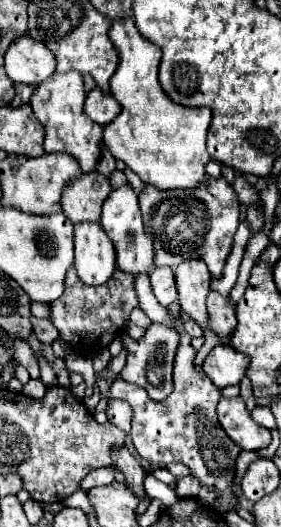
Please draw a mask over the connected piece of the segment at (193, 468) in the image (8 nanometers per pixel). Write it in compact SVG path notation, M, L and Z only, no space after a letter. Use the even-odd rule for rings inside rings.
M140 274L135 278L135 290L139 307L150 317L152 322L166 323L178 329L180 333L180 347L174 361L174 389L164 401L152 401L148 393L132 383L126 383L124 379L116 379L110 387L110 397L122 399L130 403L134 415L132 415L132 443L138 455L152 463L164 467L166 463L184 463L190 469L190 475L196 477L204 487L216 489L216 501L214 509L238 509L240 499L234 493L234 481L236 481L236 455L234 449L226 449L224 441L218 441L218 419L216 419L216 405L222 397L222 391L216 389L204 377L202 367L194 365L196 349L190 345L190 335L184 329L183 319L180 317L176 323L170 321L167 309L162 307L155 298L149 276Z

